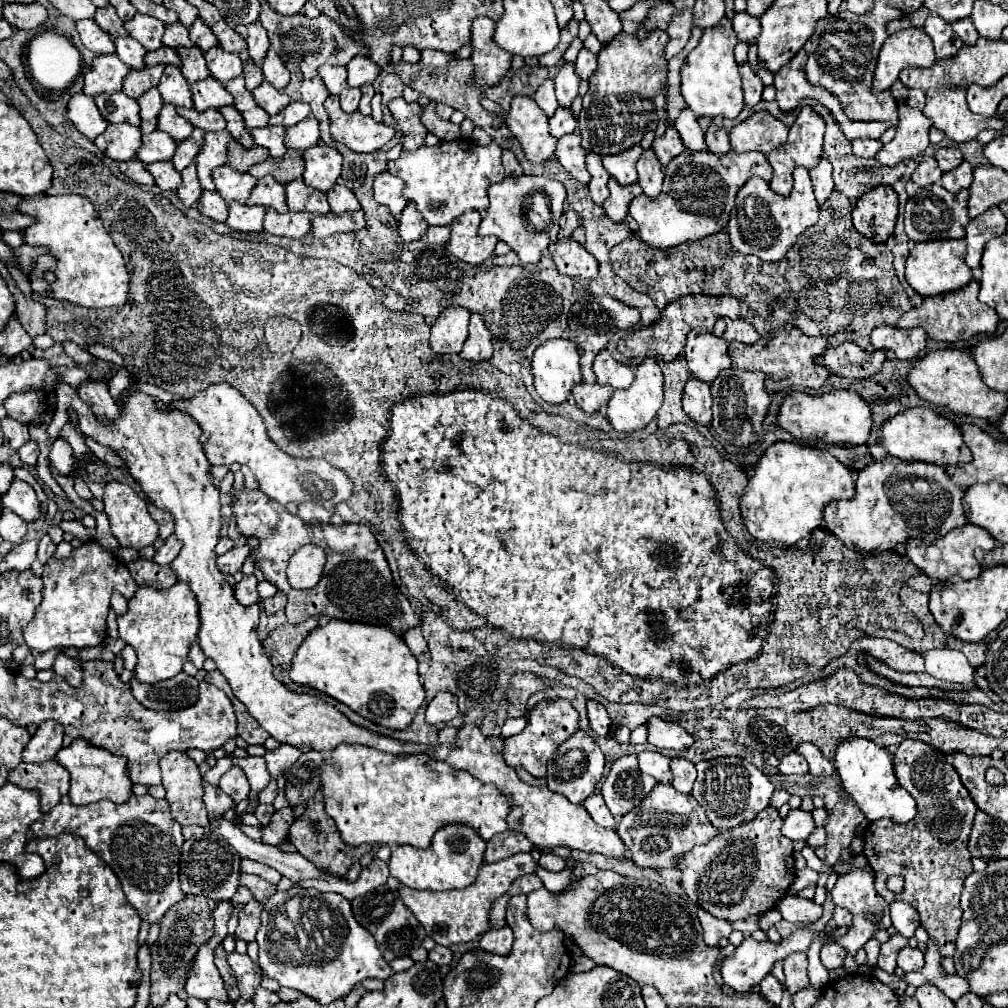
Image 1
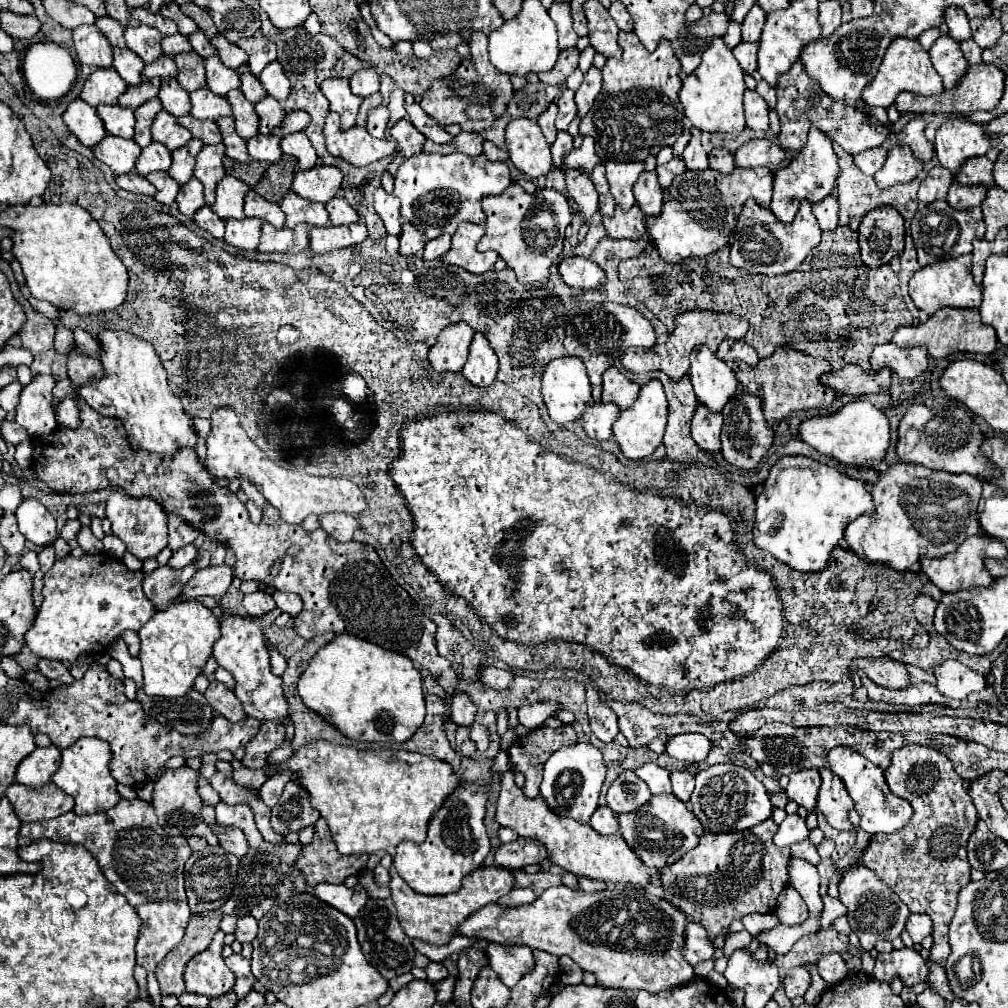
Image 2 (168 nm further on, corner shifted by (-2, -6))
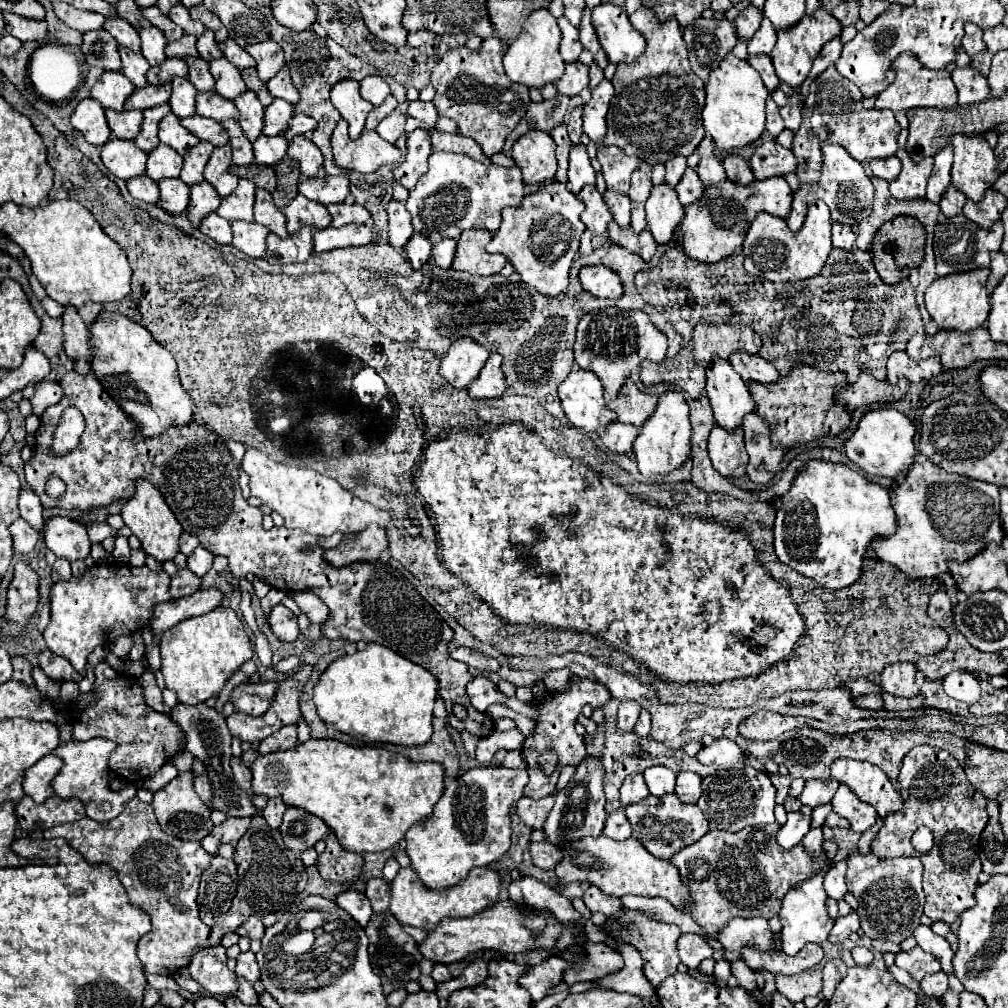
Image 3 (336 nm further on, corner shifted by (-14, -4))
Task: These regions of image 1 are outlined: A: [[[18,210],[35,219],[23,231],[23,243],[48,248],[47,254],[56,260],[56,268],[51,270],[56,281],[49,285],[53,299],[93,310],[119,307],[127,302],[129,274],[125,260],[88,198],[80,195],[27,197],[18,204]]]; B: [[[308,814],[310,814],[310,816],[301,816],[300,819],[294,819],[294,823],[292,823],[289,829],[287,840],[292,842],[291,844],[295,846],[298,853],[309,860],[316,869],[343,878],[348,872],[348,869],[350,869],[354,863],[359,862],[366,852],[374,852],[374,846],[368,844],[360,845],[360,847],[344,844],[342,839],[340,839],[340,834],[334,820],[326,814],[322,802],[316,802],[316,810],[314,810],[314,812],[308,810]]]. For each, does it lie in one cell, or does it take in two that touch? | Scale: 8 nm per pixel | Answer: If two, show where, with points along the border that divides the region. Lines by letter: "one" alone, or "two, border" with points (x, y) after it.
A: one
B: one

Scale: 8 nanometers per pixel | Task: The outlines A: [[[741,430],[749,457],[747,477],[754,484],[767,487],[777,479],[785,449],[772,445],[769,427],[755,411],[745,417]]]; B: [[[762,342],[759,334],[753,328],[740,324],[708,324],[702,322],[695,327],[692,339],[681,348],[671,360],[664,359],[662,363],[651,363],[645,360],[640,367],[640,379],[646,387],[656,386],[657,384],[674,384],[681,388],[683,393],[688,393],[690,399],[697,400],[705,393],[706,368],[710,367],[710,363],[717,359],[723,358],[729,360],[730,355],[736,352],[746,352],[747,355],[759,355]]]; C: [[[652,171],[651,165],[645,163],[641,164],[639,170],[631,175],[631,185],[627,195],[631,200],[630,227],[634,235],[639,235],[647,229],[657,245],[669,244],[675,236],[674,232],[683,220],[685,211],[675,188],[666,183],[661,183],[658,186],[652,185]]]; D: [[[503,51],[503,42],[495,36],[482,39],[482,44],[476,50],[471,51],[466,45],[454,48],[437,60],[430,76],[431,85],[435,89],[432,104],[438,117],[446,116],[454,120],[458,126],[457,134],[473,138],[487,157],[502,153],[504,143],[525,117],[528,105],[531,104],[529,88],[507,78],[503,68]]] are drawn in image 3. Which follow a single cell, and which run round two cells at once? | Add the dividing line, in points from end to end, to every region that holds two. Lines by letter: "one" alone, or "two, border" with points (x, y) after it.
A: one
B: one
C: two, border (653, 186), (644, 203), (644, 217), (647, 228)
D: one

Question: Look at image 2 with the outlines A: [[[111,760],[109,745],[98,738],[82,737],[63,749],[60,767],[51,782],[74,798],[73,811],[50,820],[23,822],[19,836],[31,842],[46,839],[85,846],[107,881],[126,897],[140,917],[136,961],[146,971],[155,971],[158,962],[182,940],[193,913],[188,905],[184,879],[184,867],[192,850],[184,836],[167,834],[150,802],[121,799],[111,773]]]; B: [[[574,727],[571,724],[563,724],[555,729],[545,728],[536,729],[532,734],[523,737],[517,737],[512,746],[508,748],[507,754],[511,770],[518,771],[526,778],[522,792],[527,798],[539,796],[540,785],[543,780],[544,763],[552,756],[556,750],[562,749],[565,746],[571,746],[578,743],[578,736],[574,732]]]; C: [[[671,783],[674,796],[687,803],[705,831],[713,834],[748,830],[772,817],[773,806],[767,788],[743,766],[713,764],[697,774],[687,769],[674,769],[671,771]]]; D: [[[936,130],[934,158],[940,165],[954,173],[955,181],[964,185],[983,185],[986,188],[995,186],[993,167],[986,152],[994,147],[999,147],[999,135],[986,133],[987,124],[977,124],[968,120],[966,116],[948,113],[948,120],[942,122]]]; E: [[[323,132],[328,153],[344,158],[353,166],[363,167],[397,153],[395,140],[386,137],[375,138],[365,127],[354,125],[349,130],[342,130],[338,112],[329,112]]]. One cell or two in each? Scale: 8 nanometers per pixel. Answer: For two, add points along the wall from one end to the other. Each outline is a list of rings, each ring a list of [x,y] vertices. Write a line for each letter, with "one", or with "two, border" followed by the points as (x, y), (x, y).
A: two, border (120, 798), (114, 805), (104, 811), (97, 811), (86, 815), (79, 815), (72, 811)
B: one
C: two, border (695, 774), (694, 786), (688, 803)
D: two, border (984, 155), (968, 157), (959, 166), (956, 173)
E: one

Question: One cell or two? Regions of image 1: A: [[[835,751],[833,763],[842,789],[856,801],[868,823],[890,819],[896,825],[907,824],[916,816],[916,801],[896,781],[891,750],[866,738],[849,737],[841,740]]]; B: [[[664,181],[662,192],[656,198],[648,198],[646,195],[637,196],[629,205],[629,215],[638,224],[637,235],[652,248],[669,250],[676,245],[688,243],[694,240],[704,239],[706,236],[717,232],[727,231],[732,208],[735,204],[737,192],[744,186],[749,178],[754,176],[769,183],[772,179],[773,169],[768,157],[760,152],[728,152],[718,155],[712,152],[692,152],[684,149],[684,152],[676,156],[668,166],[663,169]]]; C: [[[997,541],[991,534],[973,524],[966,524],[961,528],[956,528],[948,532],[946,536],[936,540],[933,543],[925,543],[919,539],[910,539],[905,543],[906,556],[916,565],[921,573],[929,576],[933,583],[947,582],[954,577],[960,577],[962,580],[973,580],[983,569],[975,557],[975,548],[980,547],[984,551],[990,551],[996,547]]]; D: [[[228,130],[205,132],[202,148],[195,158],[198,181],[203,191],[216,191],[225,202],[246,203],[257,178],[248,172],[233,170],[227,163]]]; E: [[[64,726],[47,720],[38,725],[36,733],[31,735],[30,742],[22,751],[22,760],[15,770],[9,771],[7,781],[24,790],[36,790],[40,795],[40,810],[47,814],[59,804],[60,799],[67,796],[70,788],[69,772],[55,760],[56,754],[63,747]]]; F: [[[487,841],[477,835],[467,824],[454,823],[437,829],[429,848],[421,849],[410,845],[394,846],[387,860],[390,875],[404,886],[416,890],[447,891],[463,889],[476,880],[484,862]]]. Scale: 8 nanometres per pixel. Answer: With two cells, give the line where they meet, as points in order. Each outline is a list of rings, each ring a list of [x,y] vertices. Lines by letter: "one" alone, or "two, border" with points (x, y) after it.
A: one
B: one
C: one
D: two, border (227, 163), (217, 166), (210, 174), (215, 190)
E: two, border (54, 760), (48, 760), (43, 763), (21, 762)
F: one

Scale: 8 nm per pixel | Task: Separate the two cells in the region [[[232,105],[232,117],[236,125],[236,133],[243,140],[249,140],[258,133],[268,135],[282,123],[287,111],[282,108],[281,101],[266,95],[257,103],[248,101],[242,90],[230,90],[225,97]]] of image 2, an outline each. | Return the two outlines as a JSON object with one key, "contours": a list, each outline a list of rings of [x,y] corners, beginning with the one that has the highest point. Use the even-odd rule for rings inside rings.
{"contours":[[[[230,90],[225,97],[232,105],[232,117],[236,125],[236,133],[243,140],[257,136],[260,128],[260,117],[256,113],[255,103],[248,101],[242,90]]],[[[266,95],[255,103],[256,113],[260,117],[259,134],[268,135],[282,123],[287,111],[282,108],[281,101]]]]}

